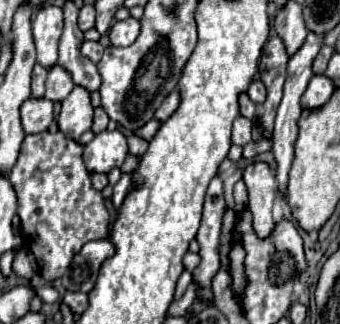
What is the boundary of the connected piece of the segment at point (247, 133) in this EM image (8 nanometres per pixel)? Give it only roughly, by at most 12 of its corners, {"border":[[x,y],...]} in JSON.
{"border":[[238,116],[232,126],[232,144],[252,140],[252,120]]}

